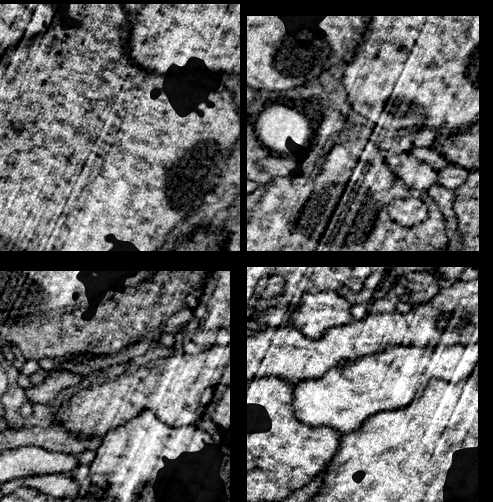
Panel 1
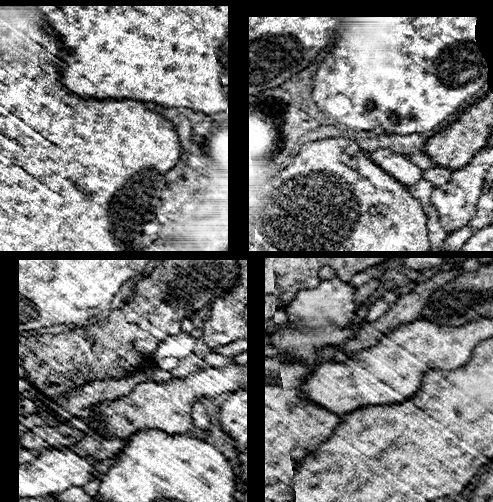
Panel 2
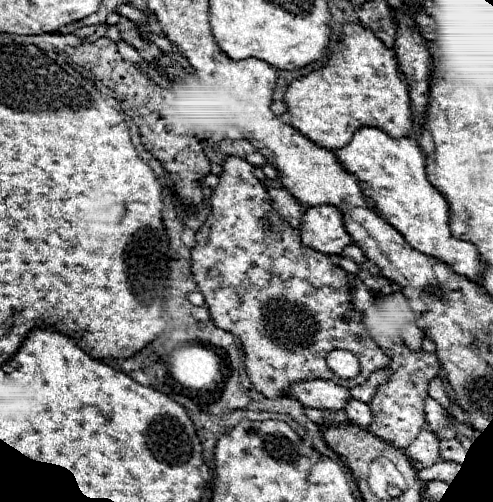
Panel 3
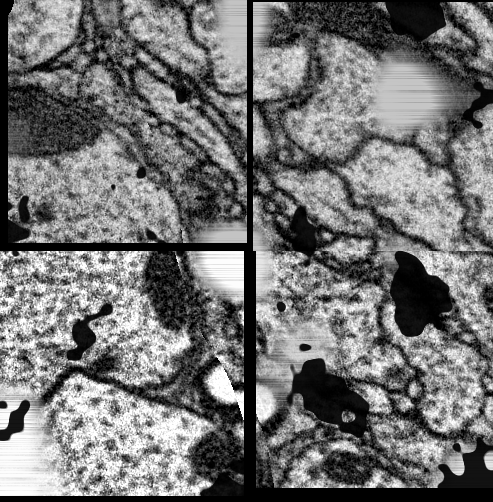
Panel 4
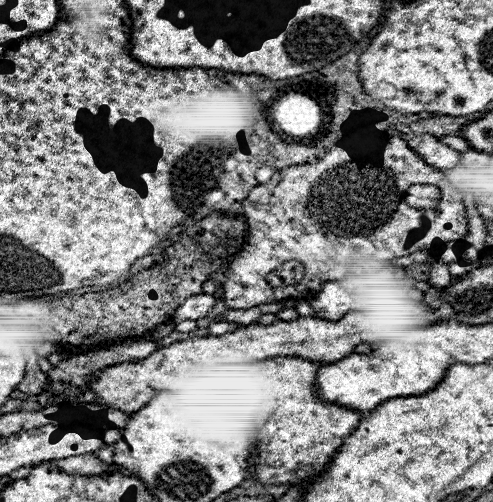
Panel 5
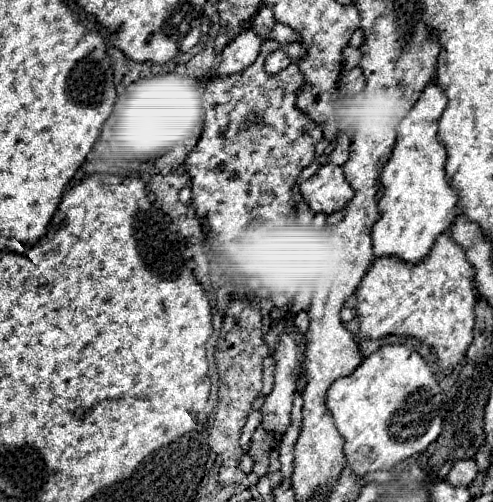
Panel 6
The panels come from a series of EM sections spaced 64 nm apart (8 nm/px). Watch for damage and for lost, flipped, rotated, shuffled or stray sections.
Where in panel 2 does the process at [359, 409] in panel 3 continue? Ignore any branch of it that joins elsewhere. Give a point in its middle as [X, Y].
[440, 175]

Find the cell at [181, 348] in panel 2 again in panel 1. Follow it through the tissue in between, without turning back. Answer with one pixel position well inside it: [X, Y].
[180, 321]

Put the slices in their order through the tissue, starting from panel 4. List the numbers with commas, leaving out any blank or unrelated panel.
4, 6, 3, 1, 5, 2

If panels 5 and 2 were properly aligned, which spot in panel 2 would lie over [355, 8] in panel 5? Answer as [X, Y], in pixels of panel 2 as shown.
[309, 24]

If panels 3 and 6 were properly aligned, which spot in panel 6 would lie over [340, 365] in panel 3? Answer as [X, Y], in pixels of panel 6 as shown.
[273, 62]

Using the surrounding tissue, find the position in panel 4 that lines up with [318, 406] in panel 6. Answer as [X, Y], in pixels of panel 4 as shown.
[207, 86]

